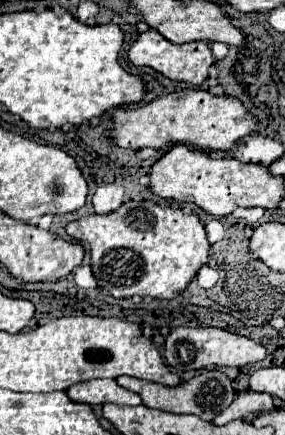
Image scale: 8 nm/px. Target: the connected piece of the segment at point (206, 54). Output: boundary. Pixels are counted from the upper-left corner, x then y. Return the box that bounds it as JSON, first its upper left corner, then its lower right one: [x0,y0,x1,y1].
[129,30,215,84]

